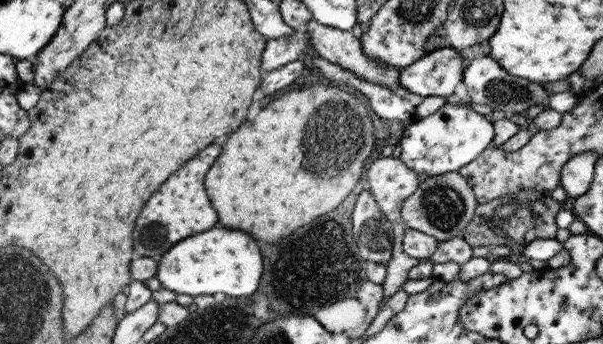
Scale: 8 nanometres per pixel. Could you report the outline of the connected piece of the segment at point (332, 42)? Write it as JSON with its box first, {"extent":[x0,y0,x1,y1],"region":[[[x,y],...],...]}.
{"extent":[305,20,424,105],"region":[[[314,20],[306,22],[305,28],[308,29],[308,33],[311,35],[311,51],[324,58],[324,60],[328,60],[328,62],[332,62],[332,64],[338,64],[338,66],[344,68],[344,70],[350,70],[350,72],[356,74],[357,78],[366,80],[366,82],[374,82],[374,84],[386,86],[388,90],[396,92],[396,94],[402,96],[402,98],[406,98],[416,105],[424,98],[402,88],[402,85],[400,85],[400,67],[392,67],[386,65],[386,63],[378,62],[378,59],[374,59],[374,57],[368,57],[362,49],[361,40],[355,38],[352,31],[332,28],[332,26],[324,26],[324,24],[320,24],[320,22]]]}

